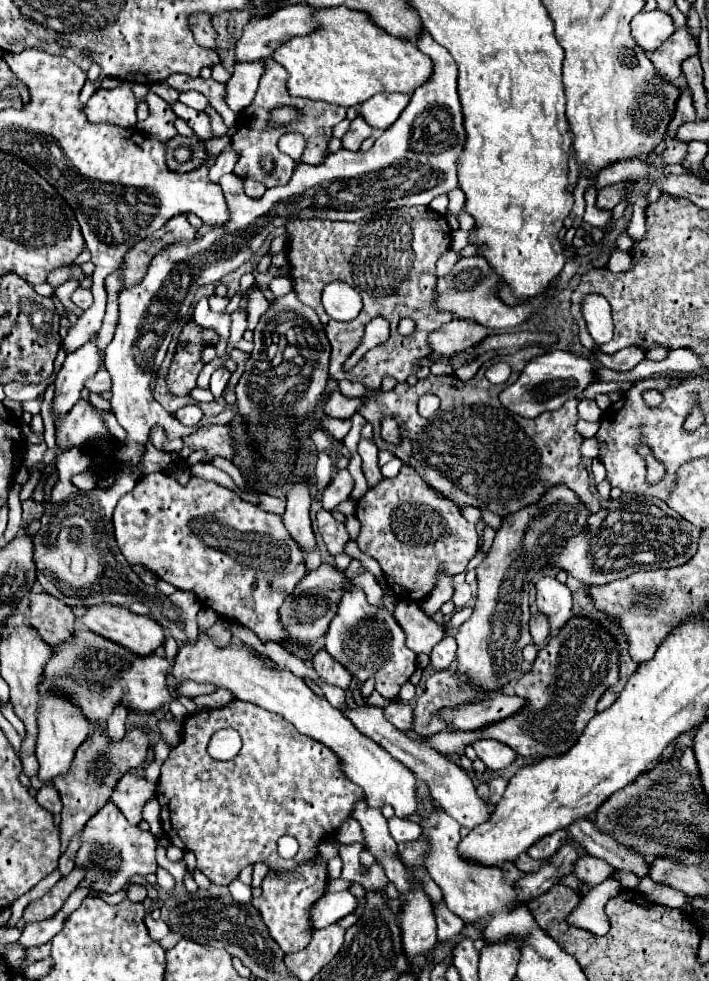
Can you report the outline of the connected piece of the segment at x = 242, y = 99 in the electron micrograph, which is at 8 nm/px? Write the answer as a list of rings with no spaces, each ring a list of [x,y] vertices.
[[[263,60],[235,64],[235,72],[233,72],[231,80],[227,82],[227,96],[225,96],[225,102],[229,104],[229,108],[235,114],[239,114],[241,110],[245,110],[251,104],[263,72],[265,72]]]

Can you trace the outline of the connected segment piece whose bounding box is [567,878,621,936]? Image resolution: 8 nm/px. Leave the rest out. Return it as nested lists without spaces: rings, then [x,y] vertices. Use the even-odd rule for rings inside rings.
[[[607,878],[605,882],[591,888],[587,896],[581,898],[577,908],[569,914],[569,924],[579,926],[583,930],[589,930],[597,936],[605,936],[609,932],[609,926],[605,926],[605,904],[615,898],[621,890],[621,884],[615,878]]]

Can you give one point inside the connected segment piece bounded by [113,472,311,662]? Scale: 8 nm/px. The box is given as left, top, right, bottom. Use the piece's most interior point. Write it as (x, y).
(239, 559)

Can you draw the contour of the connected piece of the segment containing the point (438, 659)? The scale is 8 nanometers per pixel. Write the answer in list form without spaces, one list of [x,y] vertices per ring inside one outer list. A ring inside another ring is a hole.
[[[453,636],[449,638],[443,638],[441,644],[437,644],[433,648],[433,652],[429,654],[431,658],[431,666],[435,670],[447,670],[451,666],[451,662],[455,660],[455,652],[457,652],[457,642]]]

